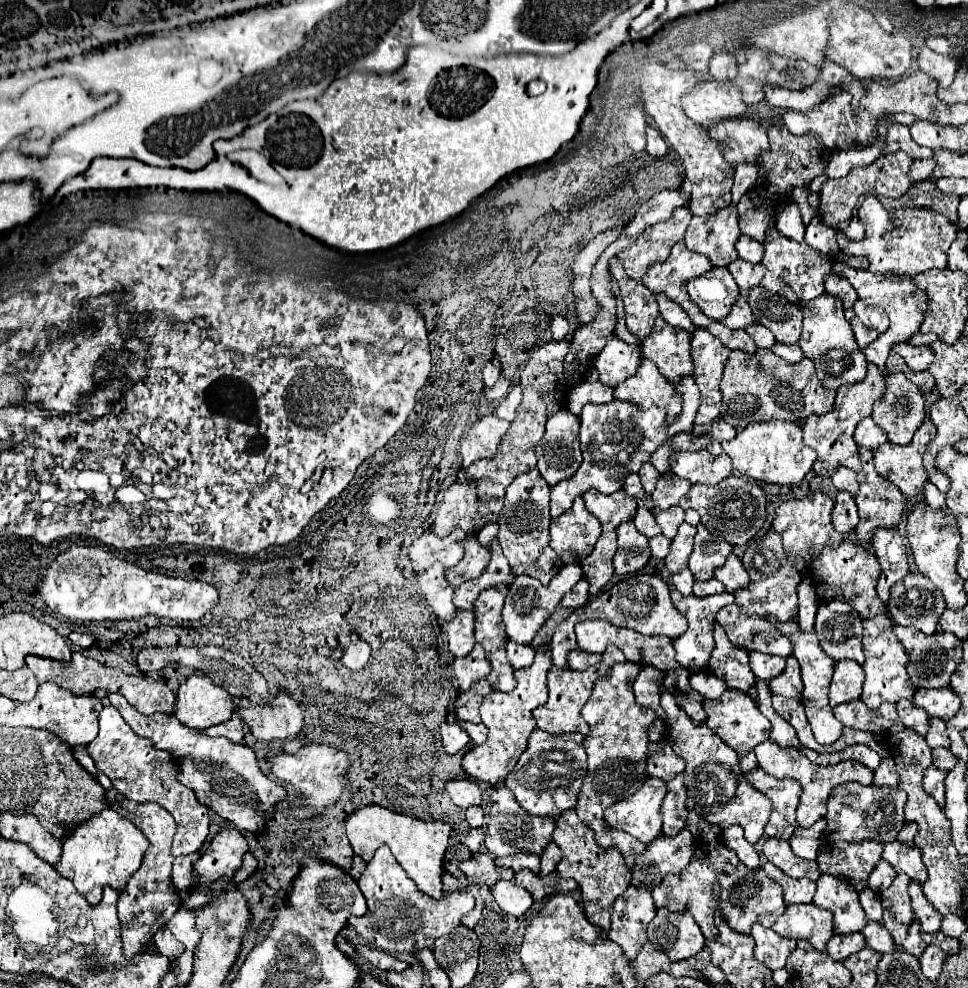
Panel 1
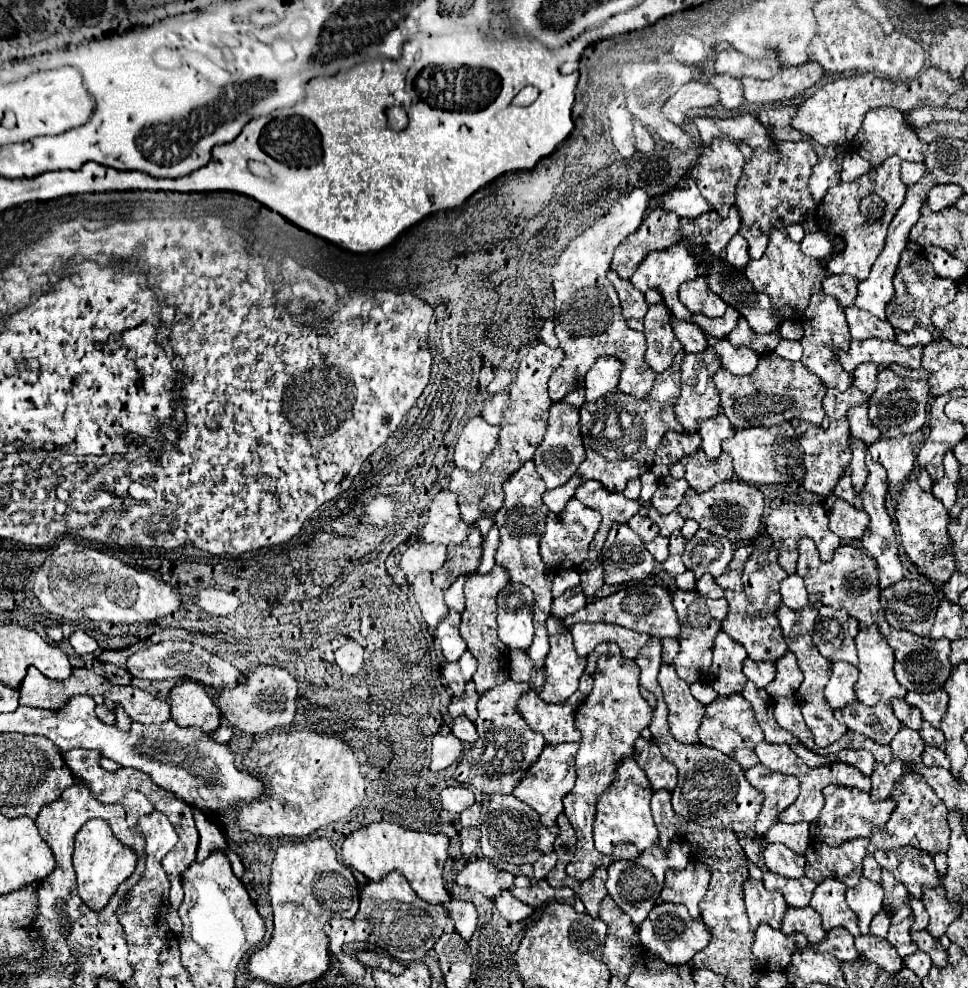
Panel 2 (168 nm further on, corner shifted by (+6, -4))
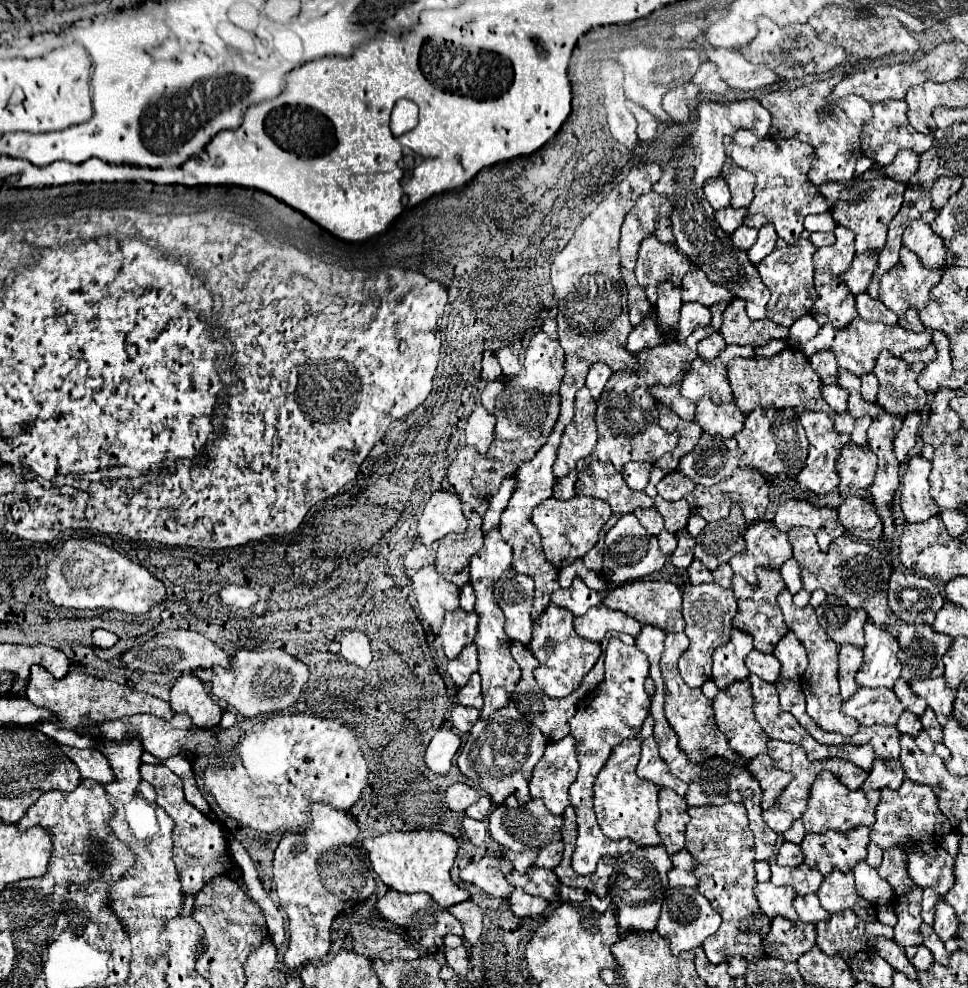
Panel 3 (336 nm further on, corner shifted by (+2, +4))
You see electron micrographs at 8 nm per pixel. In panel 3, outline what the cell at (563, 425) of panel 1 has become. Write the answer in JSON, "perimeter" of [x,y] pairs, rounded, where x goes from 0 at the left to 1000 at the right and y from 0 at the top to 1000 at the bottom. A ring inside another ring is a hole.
{"perimeter":[[[602,391],[594,401],[594,421],[582,435],[580,449],[575,453],[575,466],[571,470],[571,480],[575,484],[586,482],[596,466],[606,464],[617,449],[615,437],[615,405]]]}

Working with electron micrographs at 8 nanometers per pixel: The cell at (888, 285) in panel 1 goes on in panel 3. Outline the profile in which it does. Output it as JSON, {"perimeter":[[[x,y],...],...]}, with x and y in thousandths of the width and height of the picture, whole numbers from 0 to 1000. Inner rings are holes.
{"perimeter":[[[896,379],[896,381],[889,381],[889,387],[892,387],[892,393],[889,393],[889,401],[896,405],[896,407],[904,407],[906,403],[906,395],[908,395],[908,387],[904,383],[904,379]]]}

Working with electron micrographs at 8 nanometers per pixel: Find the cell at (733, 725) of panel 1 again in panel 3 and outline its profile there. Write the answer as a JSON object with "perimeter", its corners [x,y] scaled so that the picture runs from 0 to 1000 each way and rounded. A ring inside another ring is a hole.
{"perimeter":[[[774,688],[759,690],[753,696],[743,698],[741,704],[737,706],[737,721],[739,721],[739,733],[751,745],[757,761],[763,761],[763,765],[768,765],[770,769],[776,769],[776,767],[792,761],[794,745],[788,741],[788,737],[780,729],[780,723],[778,723],[778,704],[776,704],[776,692],[774,692]]]}

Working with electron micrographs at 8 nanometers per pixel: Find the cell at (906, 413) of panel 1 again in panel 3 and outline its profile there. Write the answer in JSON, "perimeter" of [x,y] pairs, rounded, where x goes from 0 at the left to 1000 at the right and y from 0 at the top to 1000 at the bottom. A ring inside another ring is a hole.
{"perimeter":[[[912,354],[906,362],[902,379],[908,385],[906,409],[920,419],[937,421],[937,417],[951,417],[958,409],[958,397],[947,389],[956,368],[935,368],[931,362]]]}

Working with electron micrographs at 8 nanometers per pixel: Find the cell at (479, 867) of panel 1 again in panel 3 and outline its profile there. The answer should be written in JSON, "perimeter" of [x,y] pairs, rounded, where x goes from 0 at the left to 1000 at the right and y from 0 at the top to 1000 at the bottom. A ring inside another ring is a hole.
{"perimeter":[[[499,866],[497,870],[491,870],[487,872],[480,881],[476,881],[474,889],[480,891],[480,893],[487,893],[491,897],[495,897],[497,901],[501,901],[503,905],[509,905],[509,907],[526,907],[530,897],[522,891],[522,885],[526,879],[526,874],[518,877],[518,872],[509,874],[507,870],[511,870],[509,866]]]}

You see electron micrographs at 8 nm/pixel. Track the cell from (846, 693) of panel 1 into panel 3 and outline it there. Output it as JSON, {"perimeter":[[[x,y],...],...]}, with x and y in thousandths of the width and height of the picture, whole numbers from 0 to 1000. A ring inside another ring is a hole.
{"perimeter":[[[873,652],[867,656],[867,698],[869,698],[869,706],[877,709],[885,698],[885,690],[883,690],[883,682],[892,672],[892,658],[883,656],[879,652]]]}

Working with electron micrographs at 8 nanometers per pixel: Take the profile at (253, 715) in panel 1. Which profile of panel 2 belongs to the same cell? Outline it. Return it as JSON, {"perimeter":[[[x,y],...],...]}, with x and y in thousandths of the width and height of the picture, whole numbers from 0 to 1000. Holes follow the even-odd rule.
{"perimeter":[[[263,674],[253,684],[253,690],[247,690],[243,696],[230,696],[224,704],[224,715],[228,723],[255,743],[274,743],[282,737],[299,735],[305,725],[307,709],[307,690],[301,680],[286,674]]]}

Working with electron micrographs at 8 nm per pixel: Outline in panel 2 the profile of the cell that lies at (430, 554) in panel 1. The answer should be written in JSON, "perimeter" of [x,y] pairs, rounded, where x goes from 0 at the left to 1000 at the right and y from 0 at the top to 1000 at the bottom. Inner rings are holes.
{"perimeter":[[[429,549],[416,563],[414,563],[414,575],[420,581],[420,585],[431,583],[433,579],[449,579],[454,571],[462,565],[462,557],[456,551],[437,551]]]}

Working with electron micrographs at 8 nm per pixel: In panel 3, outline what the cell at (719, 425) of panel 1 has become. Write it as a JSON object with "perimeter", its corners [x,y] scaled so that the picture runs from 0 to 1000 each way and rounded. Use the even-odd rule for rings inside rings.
{"perimeter":[[[726,401],[720,407],[718,427],[735,441],[743,439],[747,443],[757,443],[768,433],[770,419],[759,411],[759,407],[741,411],[732,401]]]}

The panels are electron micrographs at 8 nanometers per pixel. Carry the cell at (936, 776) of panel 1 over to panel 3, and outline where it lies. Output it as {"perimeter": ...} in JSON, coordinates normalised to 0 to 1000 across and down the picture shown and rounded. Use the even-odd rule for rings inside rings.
{"perimeter":[[[933,789],[931,798],[910,800],[910,812],[906,814],[904,834],[900,836],[900,852],[906,854],[910,860],[923,858],[929,852],[947,850],[947,852],[972,852],[978,842],[982,842],[982,832],[970,820],[970,808],[966,806],[964,798],[958,794],[945,794],[943,789]]]}

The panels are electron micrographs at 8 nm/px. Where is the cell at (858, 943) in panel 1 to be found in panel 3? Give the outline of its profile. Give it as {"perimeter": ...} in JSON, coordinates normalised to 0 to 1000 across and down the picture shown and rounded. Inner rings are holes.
{"perimeter":[[[879,921],[861,925],[854,933],[842,935],[842,941],[844,957],[856,968],[867,966],[875,972],[896,957],[894,933],[887,931],[887,927],[883,927]]]}

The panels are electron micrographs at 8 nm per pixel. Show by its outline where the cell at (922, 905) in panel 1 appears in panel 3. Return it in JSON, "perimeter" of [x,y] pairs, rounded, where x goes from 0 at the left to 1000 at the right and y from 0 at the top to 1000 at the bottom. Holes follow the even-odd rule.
{"perimeter":[[[962,899],[954,901],[954,923],[951,923],[951,927],[954,927],[956,935],[964,935],[964,923],[966,923],[966,915],[970,909],[972,907],[966,905]]]}

